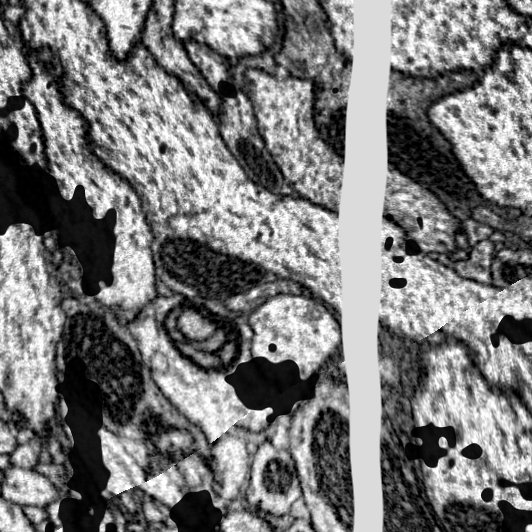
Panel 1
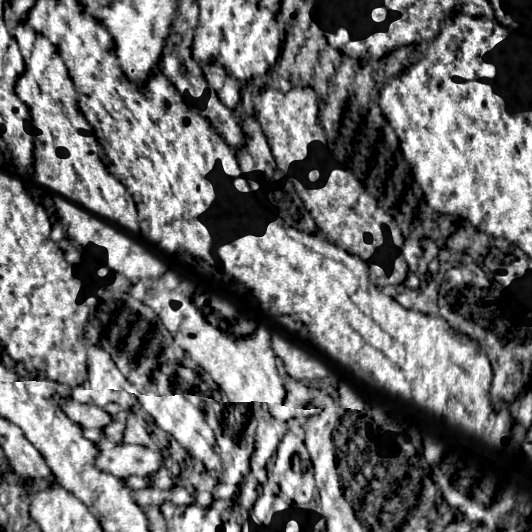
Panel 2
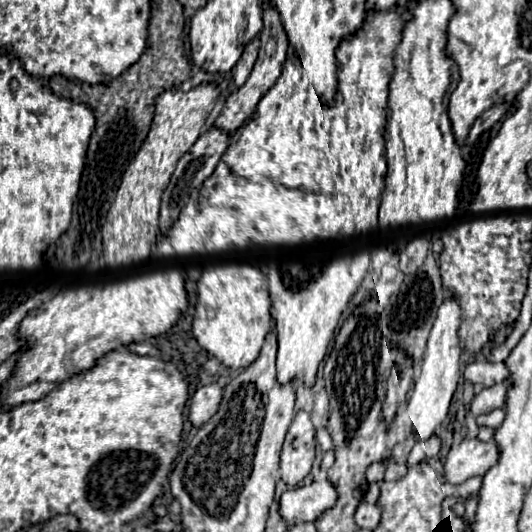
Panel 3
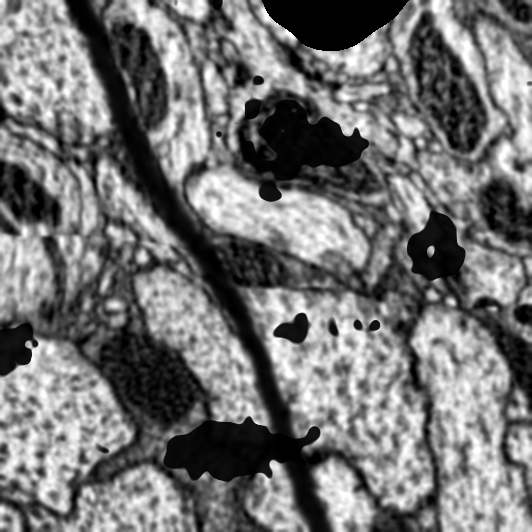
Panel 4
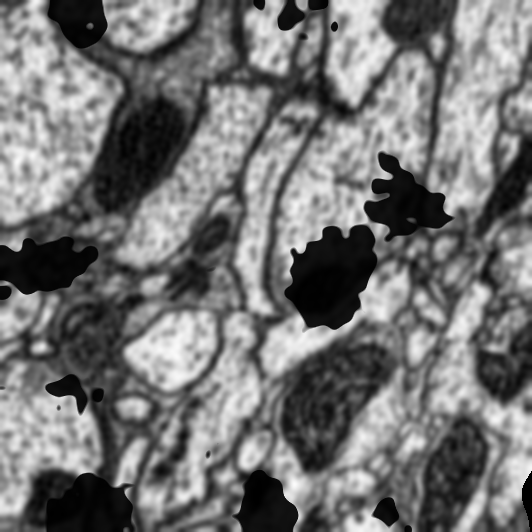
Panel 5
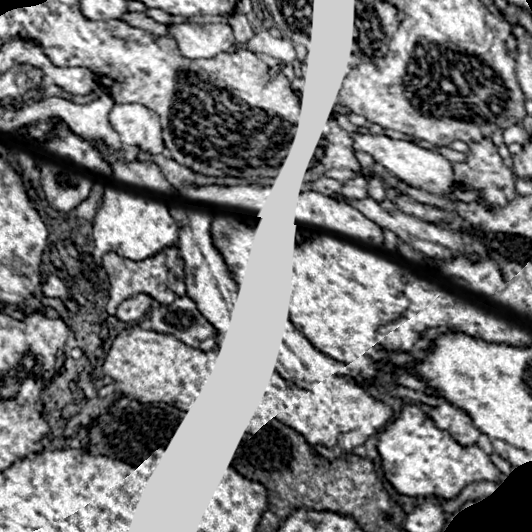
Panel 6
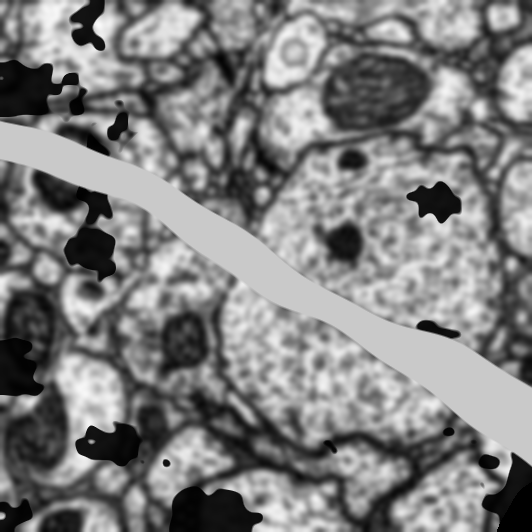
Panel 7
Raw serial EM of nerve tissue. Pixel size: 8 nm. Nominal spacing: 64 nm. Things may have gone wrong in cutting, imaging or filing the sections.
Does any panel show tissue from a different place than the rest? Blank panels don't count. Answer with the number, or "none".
7

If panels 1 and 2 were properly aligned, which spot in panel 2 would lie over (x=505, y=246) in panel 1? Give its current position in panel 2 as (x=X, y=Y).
(x=452, y=266)

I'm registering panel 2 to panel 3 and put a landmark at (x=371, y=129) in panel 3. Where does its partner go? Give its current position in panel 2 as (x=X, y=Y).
(x=109, y=123)

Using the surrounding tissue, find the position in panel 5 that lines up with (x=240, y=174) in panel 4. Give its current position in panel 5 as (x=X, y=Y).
(x=289, y=377)

